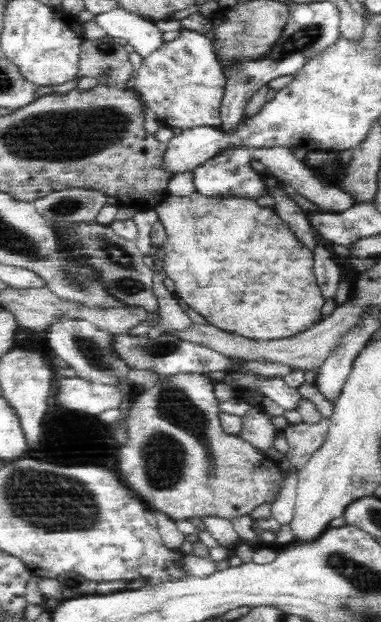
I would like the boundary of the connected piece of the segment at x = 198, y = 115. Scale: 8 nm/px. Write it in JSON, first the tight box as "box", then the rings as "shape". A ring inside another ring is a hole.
{"box":[133,30,225,130],"shape":[[[183,30],[174,41],[166,41],[163,47],[143,59],[142,66],[134,77],[133,87],[141,93],[148,108],[157,116],[160,123],[182,130],[194,127],[221,127],[221,106],[225,95],[225,67],[219,61],[215,44],[208,38],[191,30]]]}

